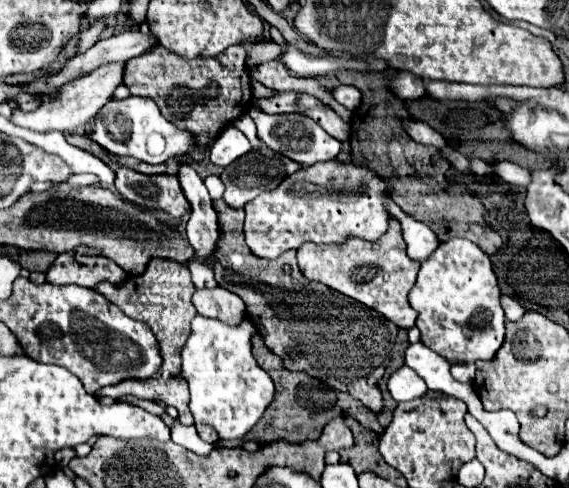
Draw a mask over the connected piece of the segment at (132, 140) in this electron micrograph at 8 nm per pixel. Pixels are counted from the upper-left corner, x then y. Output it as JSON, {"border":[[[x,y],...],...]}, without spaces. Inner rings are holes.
{"border":[[[139,96],[111,100],[105,108],[101,108],[101,112],[95,116],[95,124],[89,130],[89,138],[107,152],[117,156],[133,156],[147,164],[163,164],[169,158],[189,158],[193,162],[203,162],[205,152],[209,150],[209,144],[201,144],[193,132],[177,128],[165,120],[151,98]]]}

